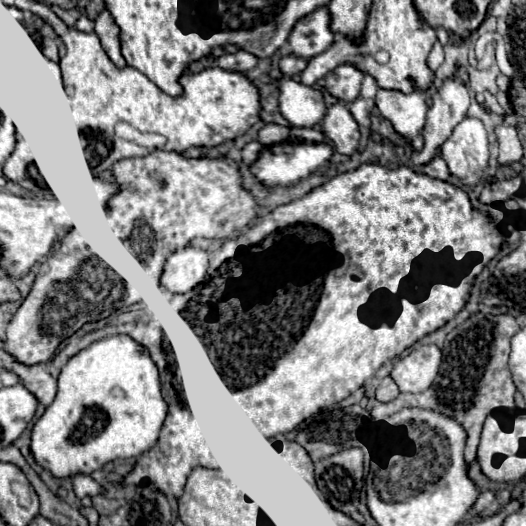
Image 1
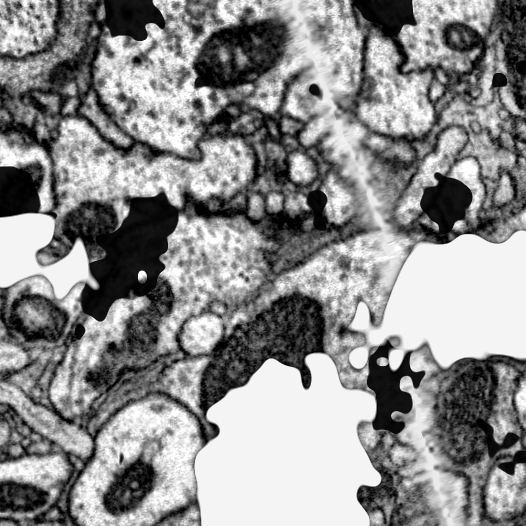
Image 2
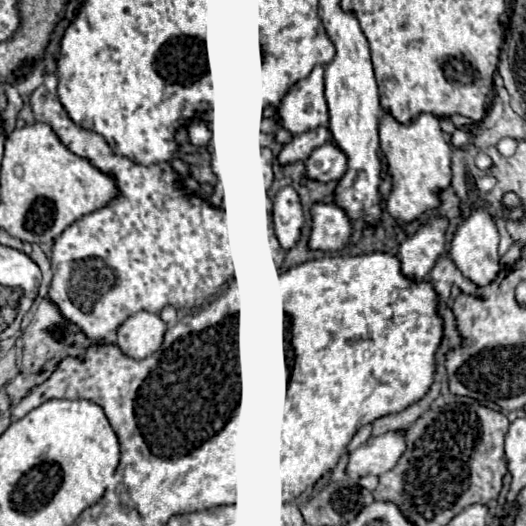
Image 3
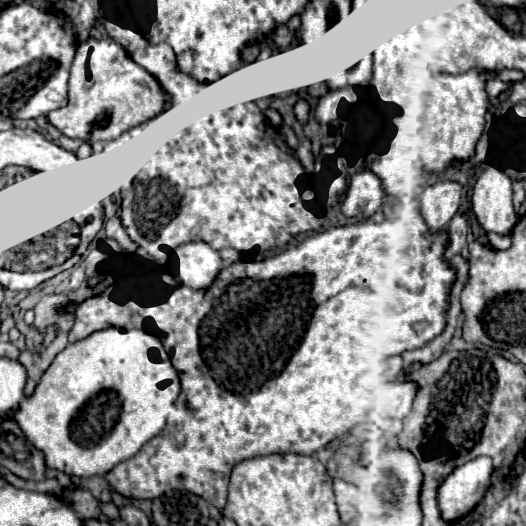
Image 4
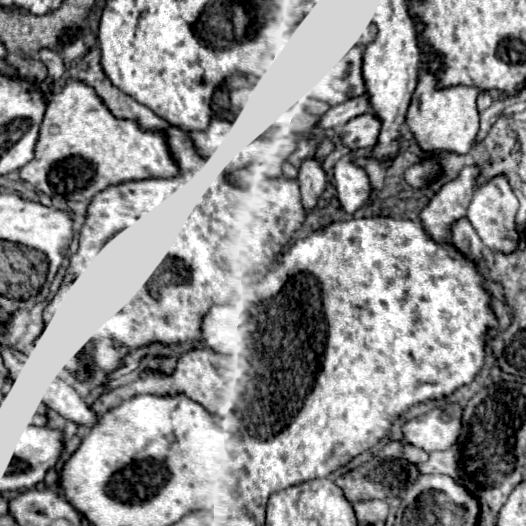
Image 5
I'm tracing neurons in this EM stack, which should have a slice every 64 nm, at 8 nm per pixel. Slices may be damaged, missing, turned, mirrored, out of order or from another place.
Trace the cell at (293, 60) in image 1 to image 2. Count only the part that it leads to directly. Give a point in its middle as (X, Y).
(289, 127)

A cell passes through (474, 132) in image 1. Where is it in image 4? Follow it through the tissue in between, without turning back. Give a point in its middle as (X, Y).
(492, 194)

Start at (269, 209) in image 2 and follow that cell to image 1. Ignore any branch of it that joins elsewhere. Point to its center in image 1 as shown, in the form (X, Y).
(273, 134)

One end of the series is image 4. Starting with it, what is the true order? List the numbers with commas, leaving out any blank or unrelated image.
4, 3, 5, 2, 1

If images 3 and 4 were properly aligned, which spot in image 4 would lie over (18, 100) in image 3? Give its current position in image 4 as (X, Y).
(92, 6)

